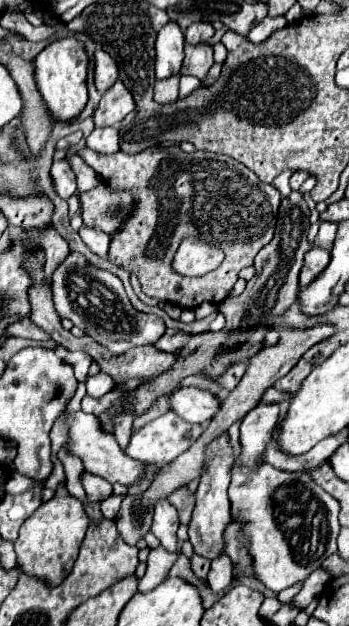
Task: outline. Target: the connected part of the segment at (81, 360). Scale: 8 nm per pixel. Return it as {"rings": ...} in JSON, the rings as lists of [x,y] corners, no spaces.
{"rings":[[[57,350],[56,355],[60,357],[60,359],[64,363],[68,363],[71,365],[74,371],[75,378],[79,383],[86,381],[88,369],[90,365],[94,362],[89,355],[87,355],[83,351],[66,353],[61,352],[61,350]]]}

